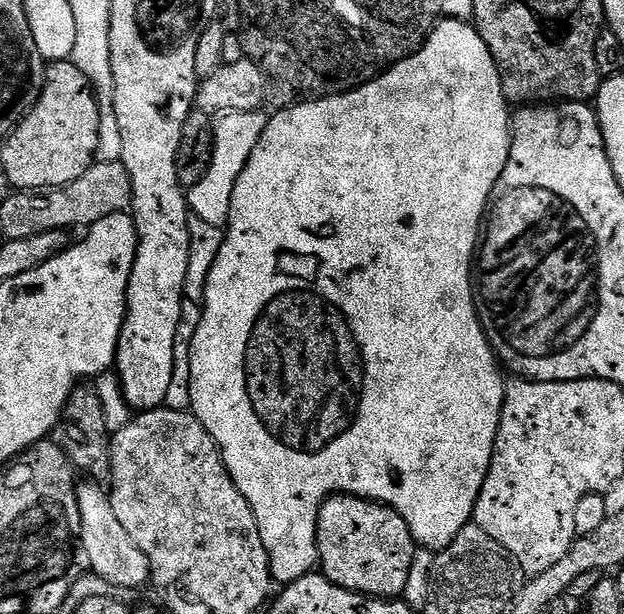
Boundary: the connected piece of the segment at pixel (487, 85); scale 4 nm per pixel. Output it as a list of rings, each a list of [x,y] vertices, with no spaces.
[[[443,18],[430,32],[428,42],[423,45],[417,55],[400,61],[397,67],[390,68],[388,73],[378,75],[374,78],[374,82],[366,84],[364,89],[348,91],[341,97],[321,99],[321,101],[312,101],[311,103],[297,103],[295,107],[275,110],[273,112],[275,115],[271,114],[267,118],[266,128],[260,139],[256,141],[252,155],[248,157],[244,173],[240,173],[240,177],[232,189],[230,218],[226,220],[222,243],[219,245],[214,264],[211,265],[210,272],[204,280],[206,288],[202,291],[202,297],[200,296],[202,316],[199,319],[195,335],[190,341],[189,410],[198,420],[199,426],[210,435],[214,444],[217,445],[222,454],[222,464],[226,467],[230,480],[236,485],[238,492],[246,498],[252,509],[254,520],[258,526],[256,539],[264,552],[264,558],[270,568],[271,580],[275,584],[294,583],[300,577],[309,575],[315,570],[318,511],[322,508],[322,502],[329,499],[331,495],[355,495],[357,499],[371,499],[374,503],[389,507],[391,511],[395,511],[405,521],[415,544],[431,553],[444,550],[471,522],[474,502],[478,499],[478,492],[482,490],[486,473],[490,468],[490,453],[495,433],[498,431],[498,418],[502,416],[502,401],[507,385],[507,380],[502,379],[503,372],[500,370],[500,364],[494,350],[490,348],[490,343],[482,331],[482,323],[474,311],[474,292],[472,290],[472,260],[475,258],[476,248],[480,243],[480,228],[483,226],[484,216],[488,211],[490,194],[494,191],[494,185],[508,161],[508,153],[510,152],[512,115],[509,110],[506,112],[506,107],[508,108],[508,100],[502,93],[498,69],[495,67],[482,38],[469,22]]]

